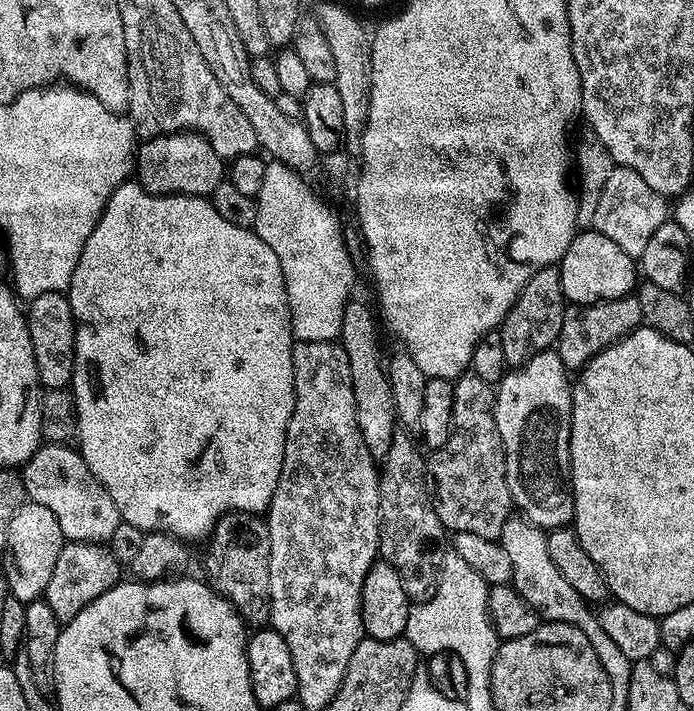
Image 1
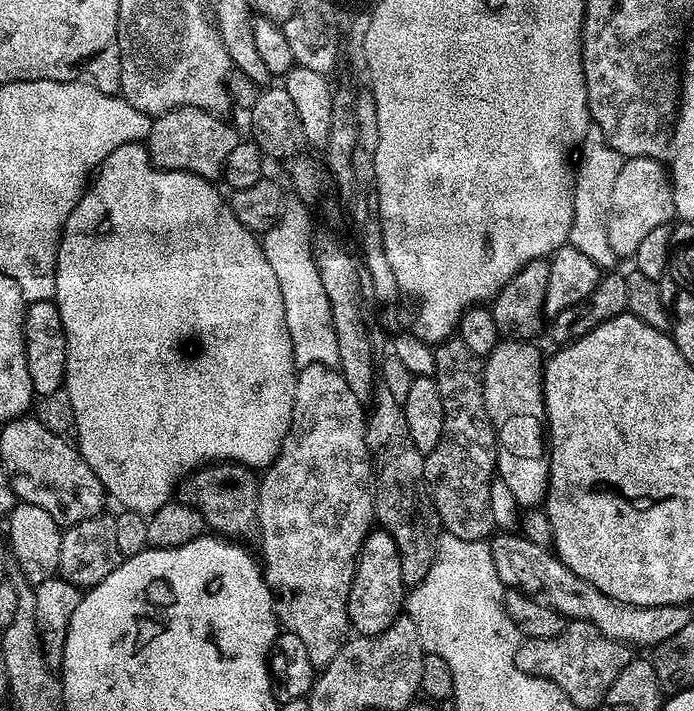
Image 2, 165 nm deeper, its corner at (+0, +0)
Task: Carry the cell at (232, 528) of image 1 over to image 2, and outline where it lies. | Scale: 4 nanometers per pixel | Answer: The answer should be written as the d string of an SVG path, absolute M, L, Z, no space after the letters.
M221 460L205 464L180 481L174 496L177 501L201 512L205 525L224 538L244 538L258 528L258 494L260 482L257 473L244 464Z

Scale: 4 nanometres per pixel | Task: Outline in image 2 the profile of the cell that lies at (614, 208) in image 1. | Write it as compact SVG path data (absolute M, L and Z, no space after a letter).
M627 158L621 173L614 181L610 198L610 214L606 234L610 234L610 248L617 258L635 257L638 245L658 226L671 225L676 216L672 197L670 172L661 161L654 158Z

